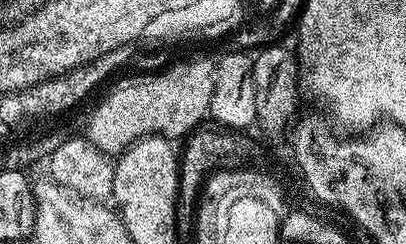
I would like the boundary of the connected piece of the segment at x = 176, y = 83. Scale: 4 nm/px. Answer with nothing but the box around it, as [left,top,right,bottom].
[86,60,217,158]

